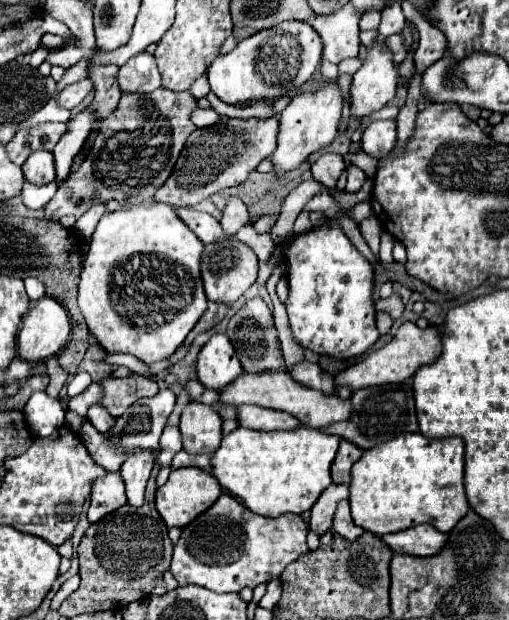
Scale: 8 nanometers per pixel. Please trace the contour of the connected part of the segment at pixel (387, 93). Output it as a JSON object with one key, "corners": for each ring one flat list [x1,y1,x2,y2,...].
{"corners":[[380,38,362,68,354,74,350,86,350,114,356,120,366,120,372,112,384,108,394,98,398,84,398,68,392,60,392,52,386,50]]}

